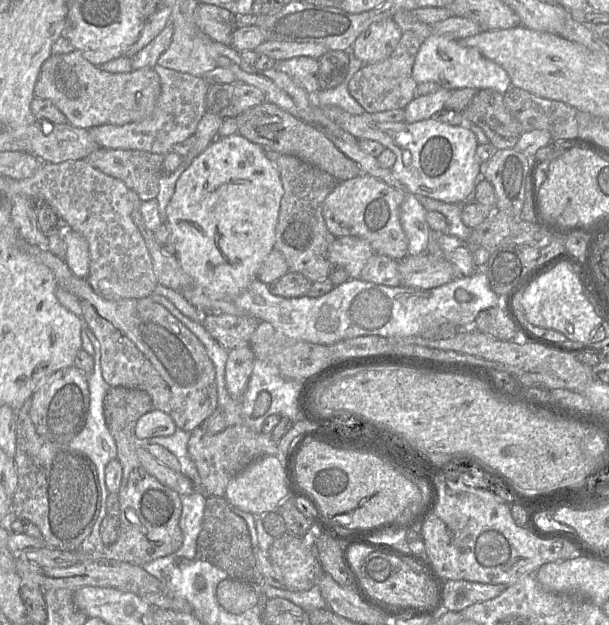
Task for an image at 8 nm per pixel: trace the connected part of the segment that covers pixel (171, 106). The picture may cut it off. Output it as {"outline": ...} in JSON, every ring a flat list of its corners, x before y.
{"outline":[[154,66,160,77,161,92,153,112,142,121,124,125,103,124,89,128,91,137,96,143,107,149,143,150,157,154,167,154,173,145,193,135,205,114,206,95,210,87,202,76,194,76,163,67]]}

